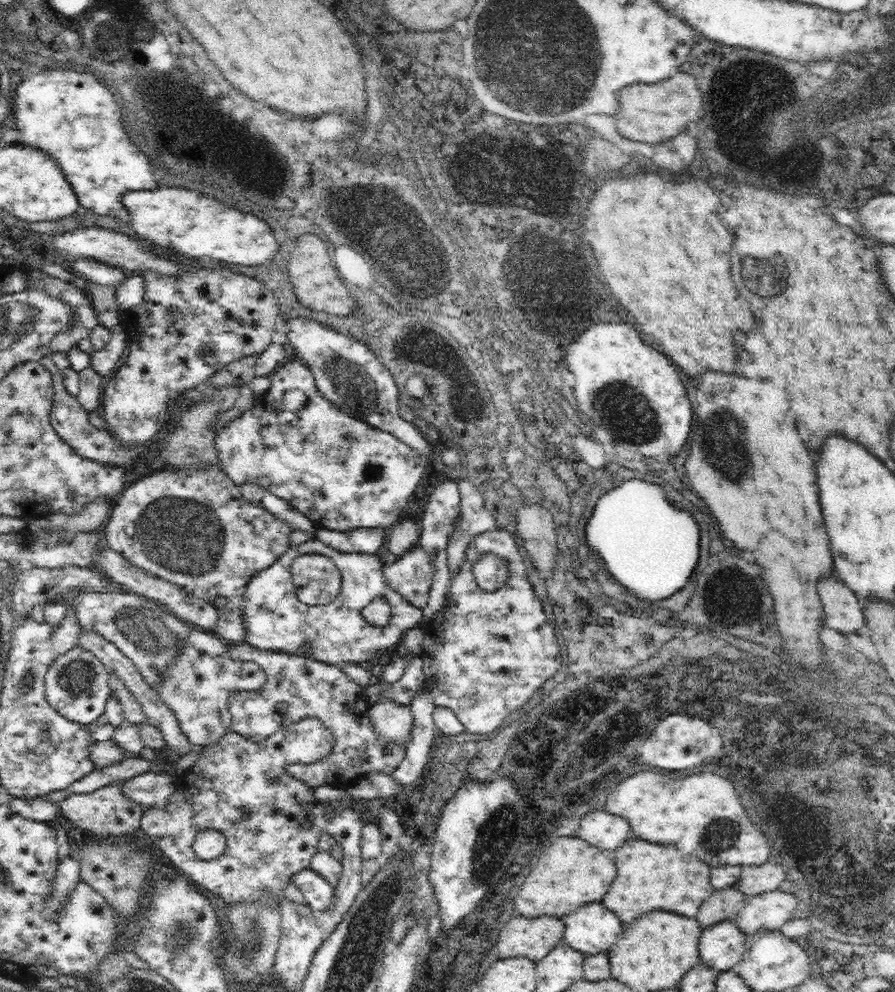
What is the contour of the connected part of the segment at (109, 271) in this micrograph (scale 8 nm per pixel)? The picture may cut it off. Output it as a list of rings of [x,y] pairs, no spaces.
[[[76,258],[72,264],[74,274],[83,276],[92,284],[102,284],[103,286],[118,288],[129,275],[120,267],[101,263],[93,258]]]

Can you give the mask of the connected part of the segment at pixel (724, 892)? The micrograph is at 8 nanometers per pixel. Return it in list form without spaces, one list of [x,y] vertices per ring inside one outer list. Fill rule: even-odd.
[[[736,886],[716,890],[698,912],[700,928],[706,930],[714,924],[734,919],[737,912],[744,906],[746,895],[740,892]]]

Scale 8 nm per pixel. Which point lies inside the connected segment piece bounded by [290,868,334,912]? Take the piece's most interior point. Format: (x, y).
(315, 889)

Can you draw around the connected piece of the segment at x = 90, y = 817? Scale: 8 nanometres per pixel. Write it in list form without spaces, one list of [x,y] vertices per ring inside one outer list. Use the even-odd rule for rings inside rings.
[[[124,780],[114,781],[92,793],[70,793],[59,803],[61,814],[71,820],[73,826],[90,830],[97,835],[140,834],[143,808],[121,792]]]

